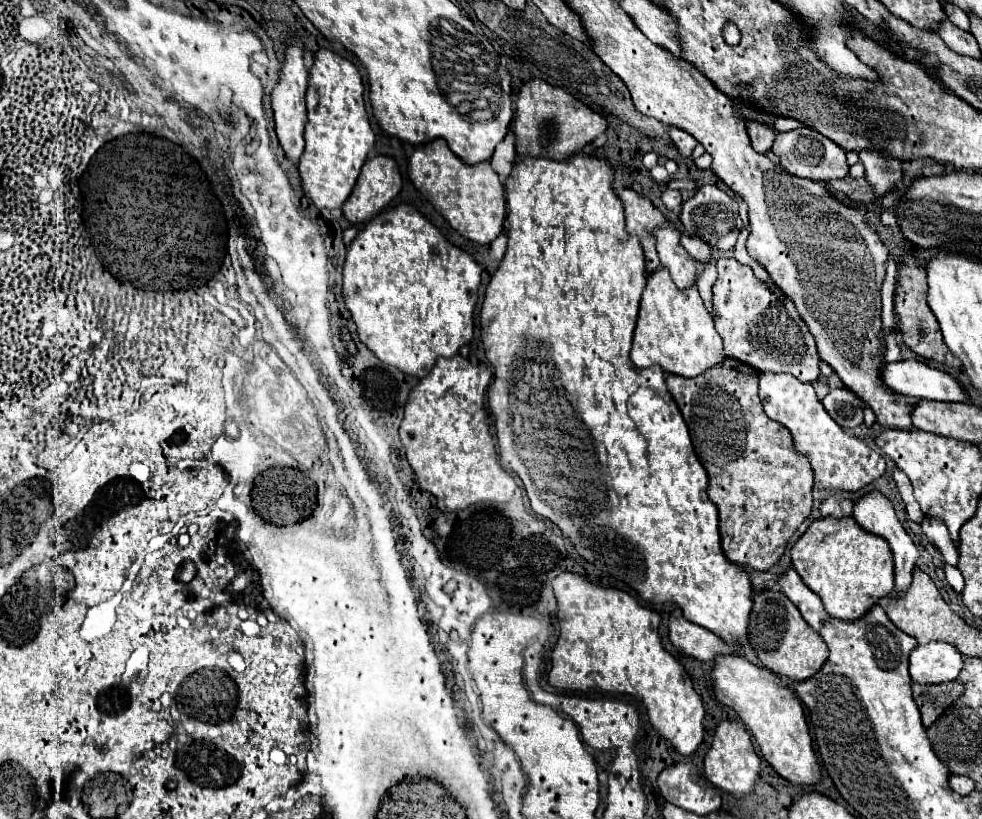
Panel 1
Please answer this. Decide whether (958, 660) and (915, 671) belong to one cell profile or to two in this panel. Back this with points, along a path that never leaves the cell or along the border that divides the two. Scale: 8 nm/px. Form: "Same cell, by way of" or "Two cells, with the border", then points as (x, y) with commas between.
Same cell, by way of (933, 654), (924, 666)

